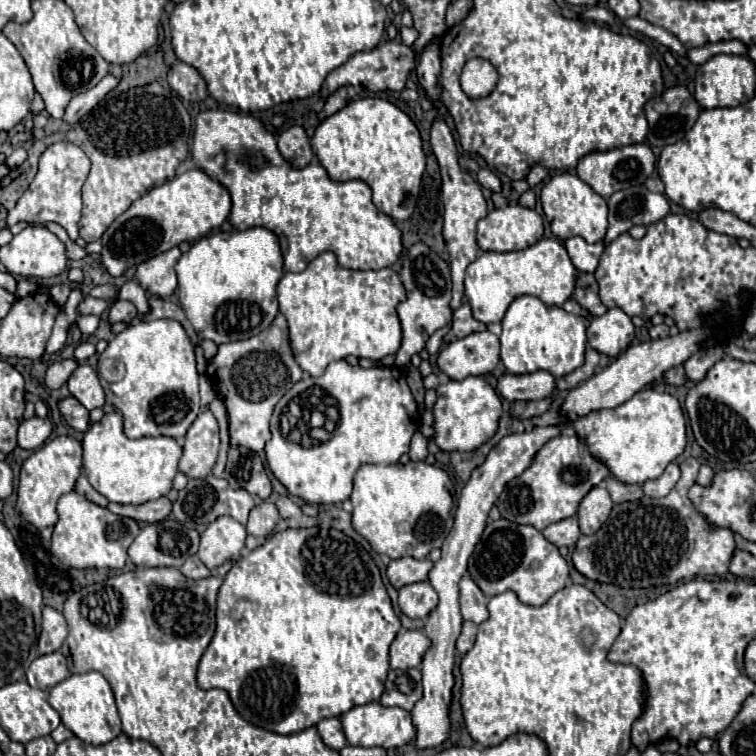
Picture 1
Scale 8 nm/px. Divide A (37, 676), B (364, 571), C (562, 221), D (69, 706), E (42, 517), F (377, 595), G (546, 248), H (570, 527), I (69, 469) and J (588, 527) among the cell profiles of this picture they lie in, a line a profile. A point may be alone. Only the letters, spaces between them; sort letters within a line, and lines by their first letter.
A
B F
C
D
E I
G
H
J

